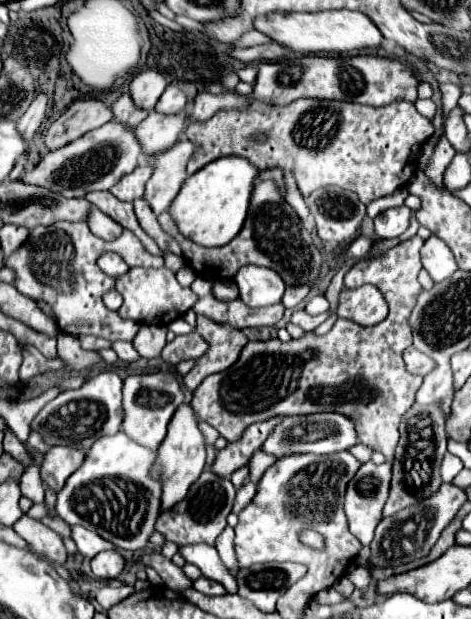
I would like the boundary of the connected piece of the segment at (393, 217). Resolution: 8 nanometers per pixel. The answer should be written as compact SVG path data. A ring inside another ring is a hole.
M398 206L398 208L382 212L380 216L374 218L376 236L380 236L380 238L396 238L396 236L400 236L402 232L408 230L412 214L414 214L414 210L410 210L408 206Z

